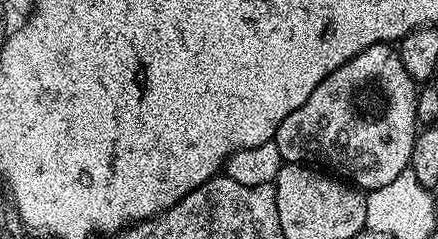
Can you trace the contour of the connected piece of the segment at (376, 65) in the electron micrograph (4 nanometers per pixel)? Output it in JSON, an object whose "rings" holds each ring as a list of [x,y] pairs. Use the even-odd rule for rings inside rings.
{"rings":[[[374,43],[329,73],[329,77],[313,89],[309,101],[281,121],[273,141],[277,149],[281,149],[284,163],[314,165],[350,181],[364,192],[376,191],[408,170],[417,134],[416,94],[417,84],[405,73],[398,50],[390,43]]]}

